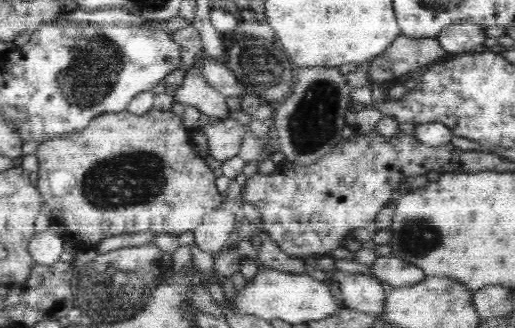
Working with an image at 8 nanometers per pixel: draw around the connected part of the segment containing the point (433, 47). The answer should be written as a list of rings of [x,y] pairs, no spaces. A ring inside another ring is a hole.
[[[405,35],[398,37],[384,53],[376,56],[368,64],[374,83],[398,78],[408,71],[436,62],[446,55],[444,46],[437,38],[412,38]]]

